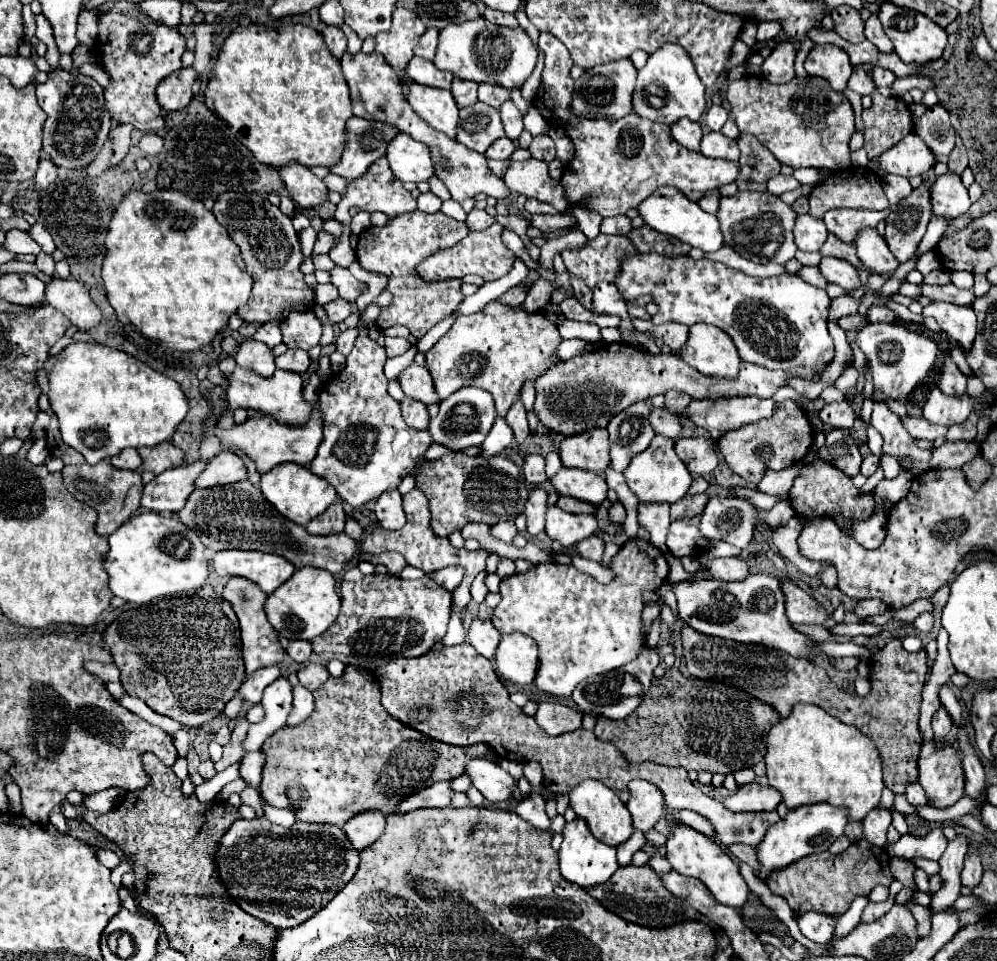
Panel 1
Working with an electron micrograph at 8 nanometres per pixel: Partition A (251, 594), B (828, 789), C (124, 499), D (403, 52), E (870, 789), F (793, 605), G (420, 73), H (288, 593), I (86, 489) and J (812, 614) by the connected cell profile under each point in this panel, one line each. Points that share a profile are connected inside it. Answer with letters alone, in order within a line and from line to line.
A
B E
C I
D
F J
G
H

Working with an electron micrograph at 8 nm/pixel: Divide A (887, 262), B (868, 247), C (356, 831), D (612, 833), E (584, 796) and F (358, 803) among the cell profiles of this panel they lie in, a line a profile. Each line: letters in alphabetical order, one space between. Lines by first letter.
A B
C
D E
F

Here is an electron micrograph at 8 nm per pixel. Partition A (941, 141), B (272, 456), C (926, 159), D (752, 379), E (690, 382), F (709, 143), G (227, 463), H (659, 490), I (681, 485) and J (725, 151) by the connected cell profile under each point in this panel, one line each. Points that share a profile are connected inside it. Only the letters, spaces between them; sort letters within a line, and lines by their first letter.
A
B
C
D E
F J
G
H I

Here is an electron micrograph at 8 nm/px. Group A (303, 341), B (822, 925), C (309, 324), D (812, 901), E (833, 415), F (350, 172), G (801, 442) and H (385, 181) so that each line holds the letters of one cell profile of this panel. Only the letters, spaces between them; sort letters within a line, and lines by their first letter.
A C
B
D
E
F
G
H

